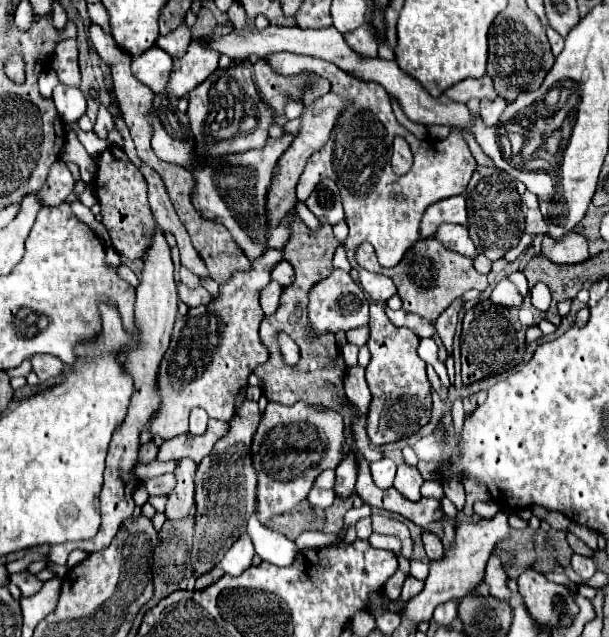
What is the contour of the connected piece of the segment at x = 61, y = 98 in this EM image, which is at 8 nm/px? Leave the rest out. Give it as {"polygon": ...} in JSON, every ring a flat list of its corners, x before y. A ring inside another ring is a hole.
{"polygon":[[61,82,53,88,53,102,55,102,57,110,59,110,59,116,67,124,77,122,87,110,85,94,79,88,67,86,67,84,61,84]]}

